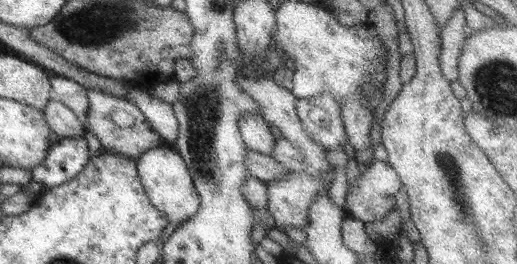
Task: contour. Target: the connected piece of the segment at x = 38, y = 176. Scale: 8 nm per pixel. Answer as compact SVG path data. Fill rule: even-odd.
M85 137L63 138L49 149L48 156L31 170L34 182L55 187L76 178L91 159Z

